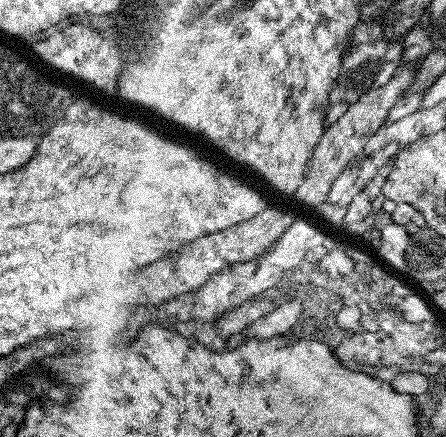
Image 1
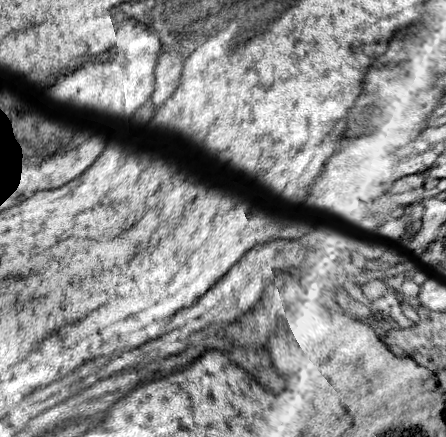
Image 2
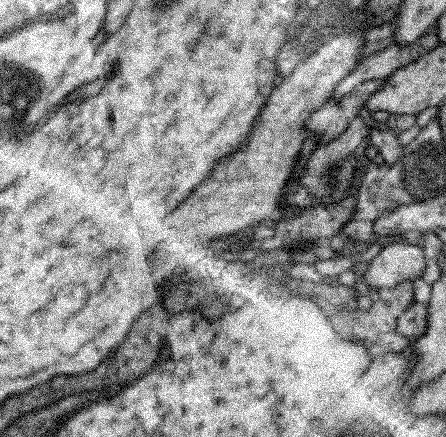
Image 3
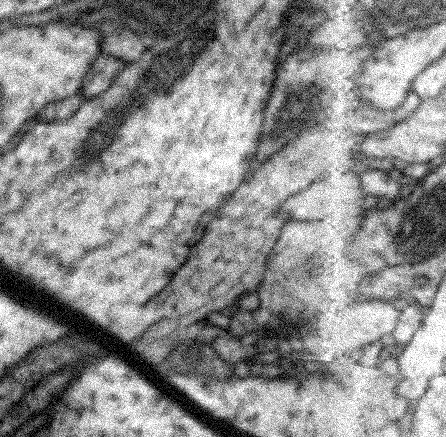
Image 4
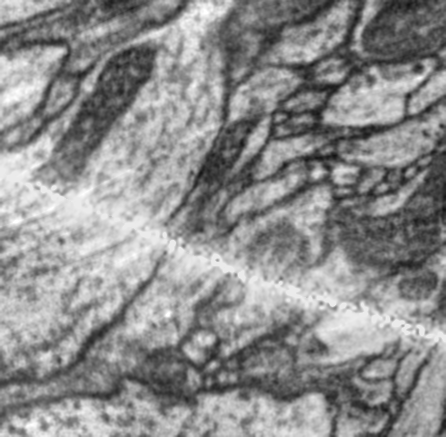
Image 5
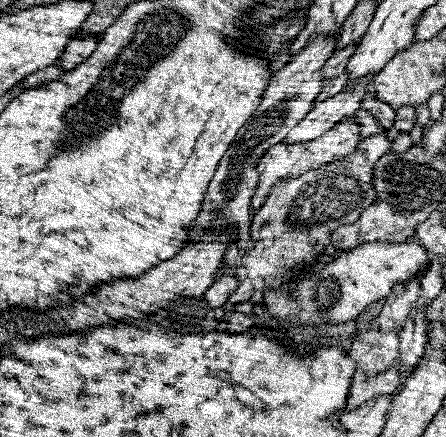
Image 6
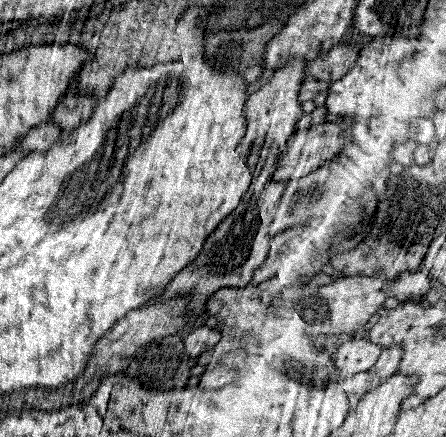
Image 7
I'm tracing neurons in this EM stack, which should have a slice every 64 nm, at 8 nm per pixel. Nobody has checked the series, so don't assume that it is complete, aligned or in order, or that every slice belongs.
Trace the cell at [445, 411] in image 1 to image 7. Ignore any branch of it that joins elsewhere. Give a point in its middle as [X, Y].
[416, 428]

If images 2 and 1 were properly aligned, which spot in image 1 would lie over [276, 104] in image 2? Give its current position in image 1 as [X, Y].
[246, 104]

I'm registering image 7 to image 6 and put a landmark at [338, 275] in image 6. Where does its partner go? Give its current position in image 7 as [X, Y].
[333, 293]

